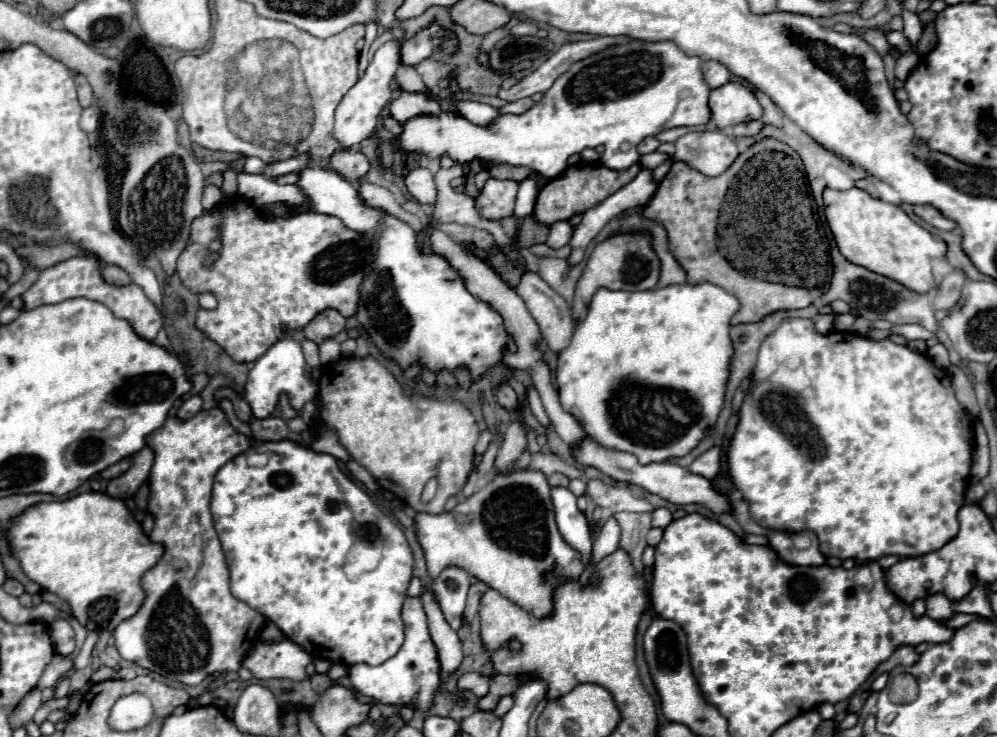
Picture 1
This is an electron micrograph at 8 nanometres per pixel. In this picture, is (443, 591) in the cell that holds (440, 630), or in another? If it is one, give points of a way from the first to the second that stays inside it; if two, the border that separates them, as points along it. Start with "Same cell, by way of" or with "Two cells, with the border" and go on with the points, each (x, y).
Two cells, with the border (430, 590), (449, 626), (458, 631)

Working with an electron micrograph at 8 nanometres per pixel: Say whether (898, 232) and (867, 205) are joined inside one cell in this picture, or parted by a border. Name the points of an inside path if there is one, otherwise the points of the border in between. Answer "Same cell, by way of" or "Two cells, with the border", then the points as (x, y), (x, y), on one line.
Same cell, by way of (891, 224), (886, 213)

